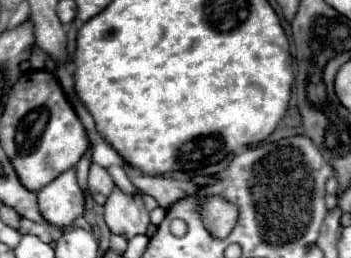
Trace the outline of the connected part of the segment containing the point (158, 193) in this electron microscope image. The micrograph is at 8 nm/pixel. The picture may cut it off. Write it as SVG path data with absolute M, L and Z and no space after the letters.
M127 170L131 182L143 192L153 196L161 208L171 208L175 202L189 198L189 196L197 196L199 194L199 186L195 182L179 182L173 178L165 178L165 176L147 176L141 174L137 170Z

